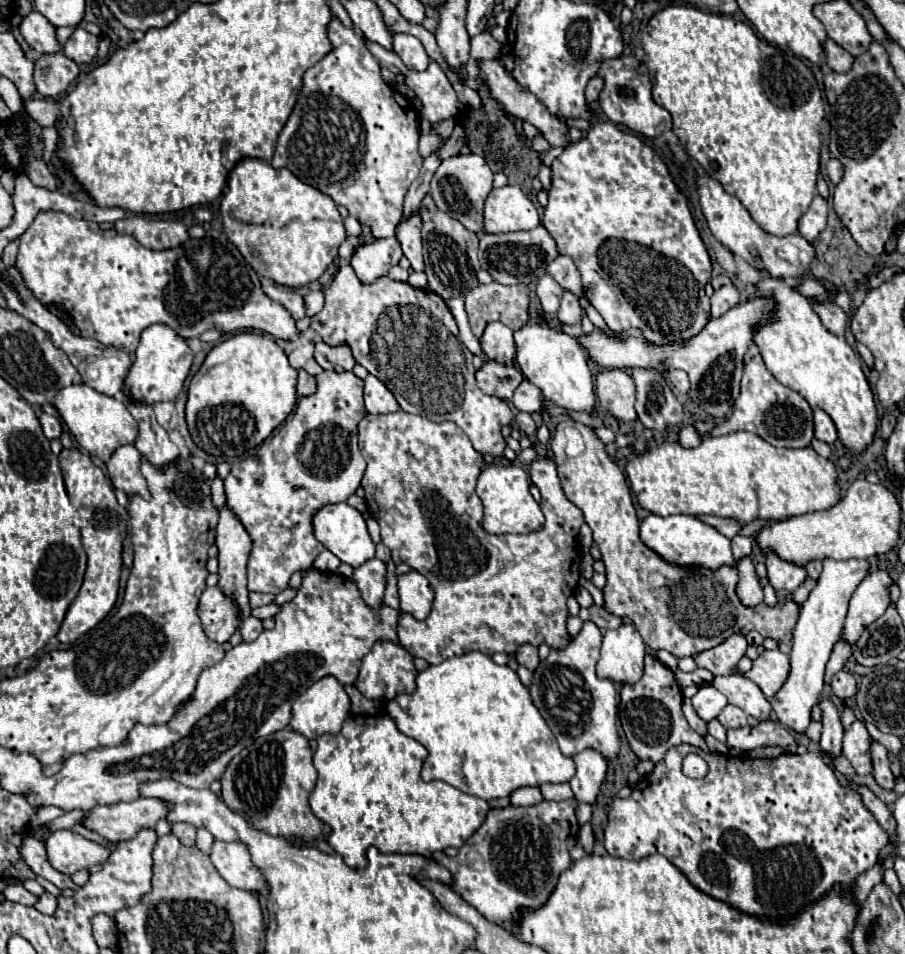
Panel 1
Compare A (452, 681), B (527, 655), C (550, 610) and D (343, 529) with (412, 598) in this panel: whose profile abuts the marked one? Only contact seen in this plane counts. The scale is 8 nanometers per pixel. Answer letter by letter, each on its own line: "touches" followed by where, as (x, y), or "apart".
A: apart
B: apart
C: touches (433, 597)
D: apart

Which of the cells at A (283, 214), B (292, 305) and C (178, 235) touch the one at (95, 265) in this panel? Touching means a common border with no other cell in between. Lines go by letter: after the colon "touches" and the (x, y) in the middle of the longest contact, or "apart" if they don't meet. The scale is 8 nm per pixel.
A: touches (242, 256)
B: touches (277, 302)
C: touches (145, 245)

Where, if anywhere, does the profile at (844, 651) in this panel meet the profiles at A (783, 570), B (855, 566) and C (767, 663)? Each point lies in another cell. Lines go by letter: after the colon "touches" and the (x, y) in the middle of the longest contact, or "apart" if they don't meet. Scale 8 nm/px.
A: apart
B: touches (828, 660)
C: apart

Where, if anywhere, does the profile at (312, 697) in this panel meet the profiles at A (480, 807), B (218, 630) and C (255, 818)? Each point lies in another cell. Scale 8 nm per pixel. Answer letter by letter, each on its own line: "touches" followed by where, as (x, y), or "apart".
A: touches (335, 733)
B: apart
C: touches (299, 733)

